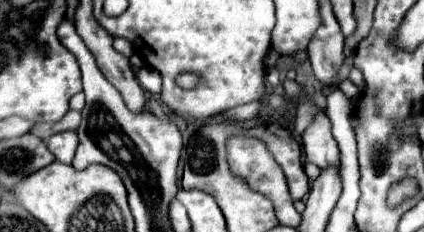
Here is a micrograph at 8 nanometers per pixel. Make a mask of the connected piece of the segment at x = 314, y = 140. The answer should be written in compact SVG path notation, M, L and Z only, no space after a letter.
M318 111L318 115L314 115L312 123L308 125L308 129L302 133L302 147L308 161L316 163L320 169L338 163L340 159L338 143L332 137L330 119L326 117L324 111Z

